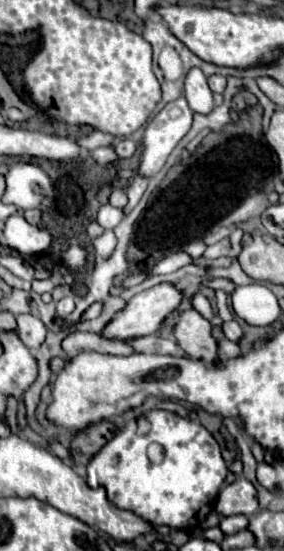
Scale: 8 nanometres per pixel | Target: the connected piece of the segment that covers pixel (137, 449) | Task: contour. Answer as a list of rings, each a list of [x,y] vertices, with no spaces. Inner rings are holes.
[[[163,409],[149,411],[145,419],[149,421],[145,435],[141,435],[137,423],[131,421],[89,461],[87,483],[91,487],[105,487],[113,505],[133,511],[151,525],[167,525],[191,533],[213,511],[217,493],[229,473],[221,449],[213,435],[191,419]],[[153,441],[163,445],[163,461],[159,465],[153,465],[147,457],[147,447]]]

